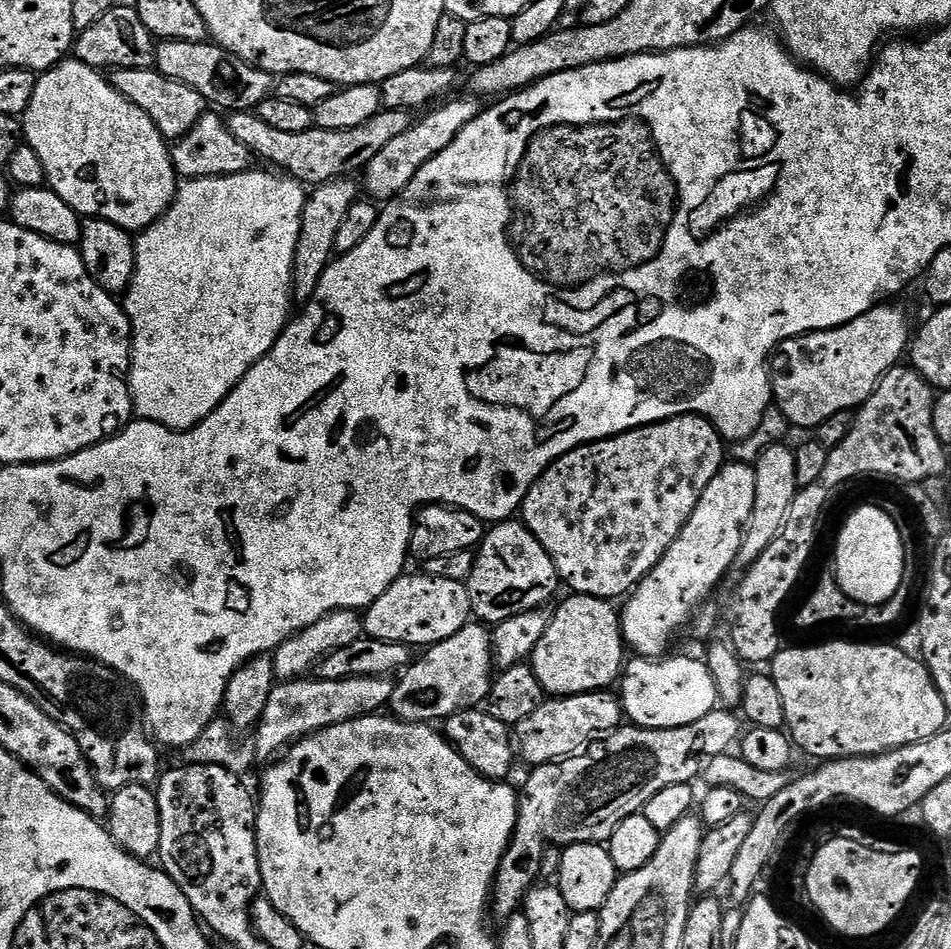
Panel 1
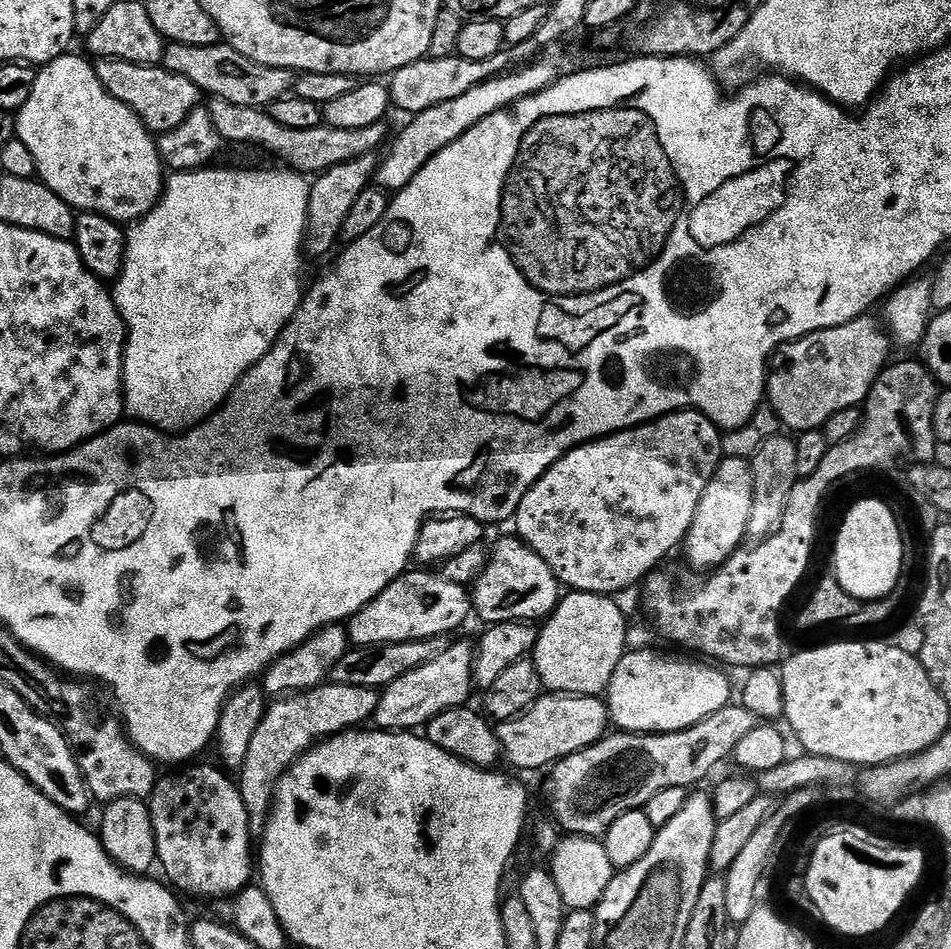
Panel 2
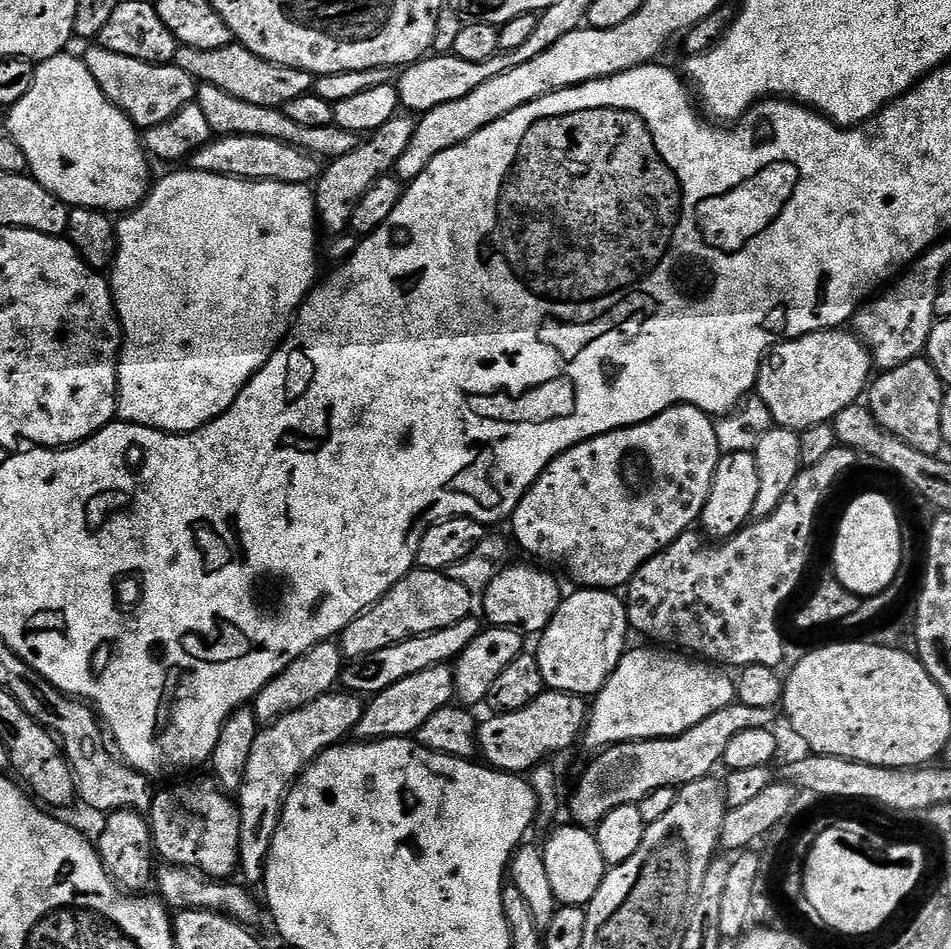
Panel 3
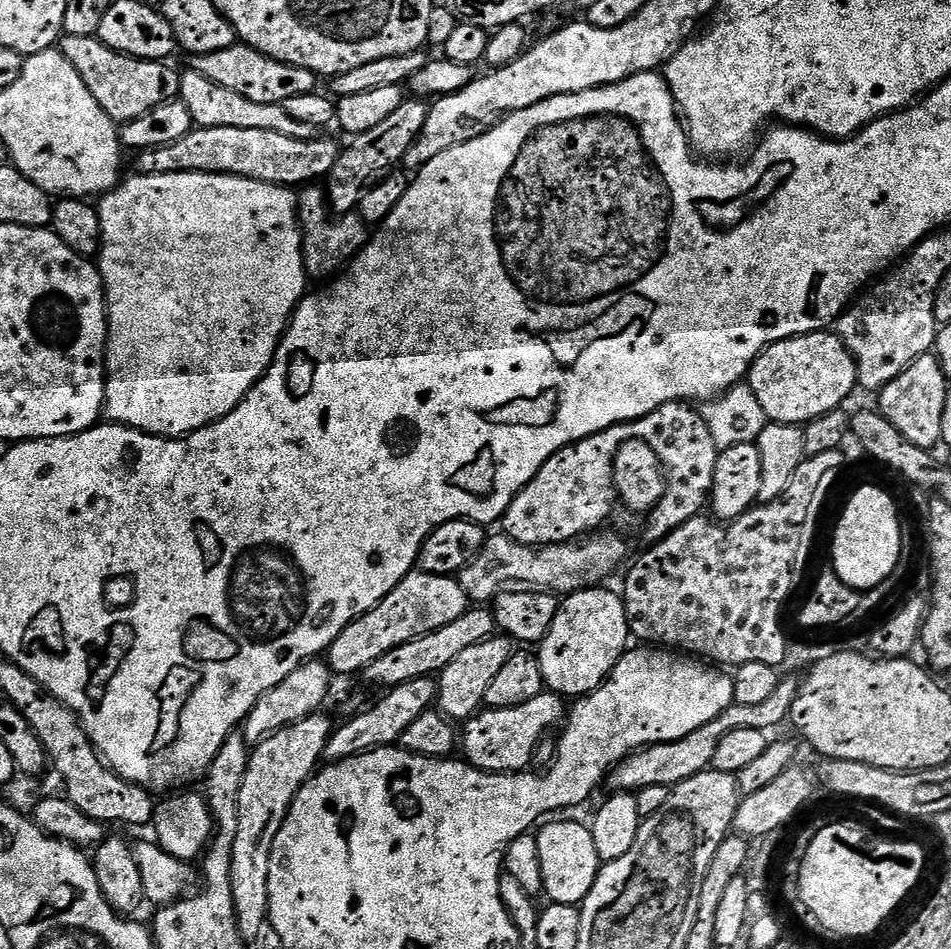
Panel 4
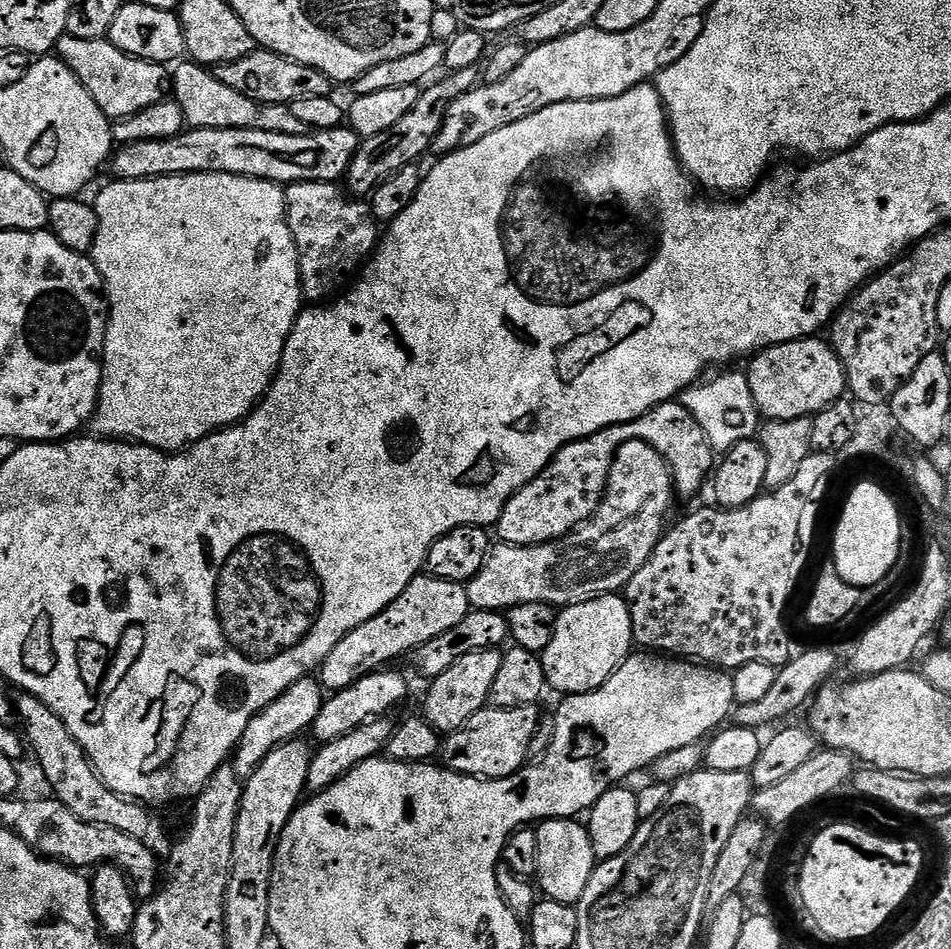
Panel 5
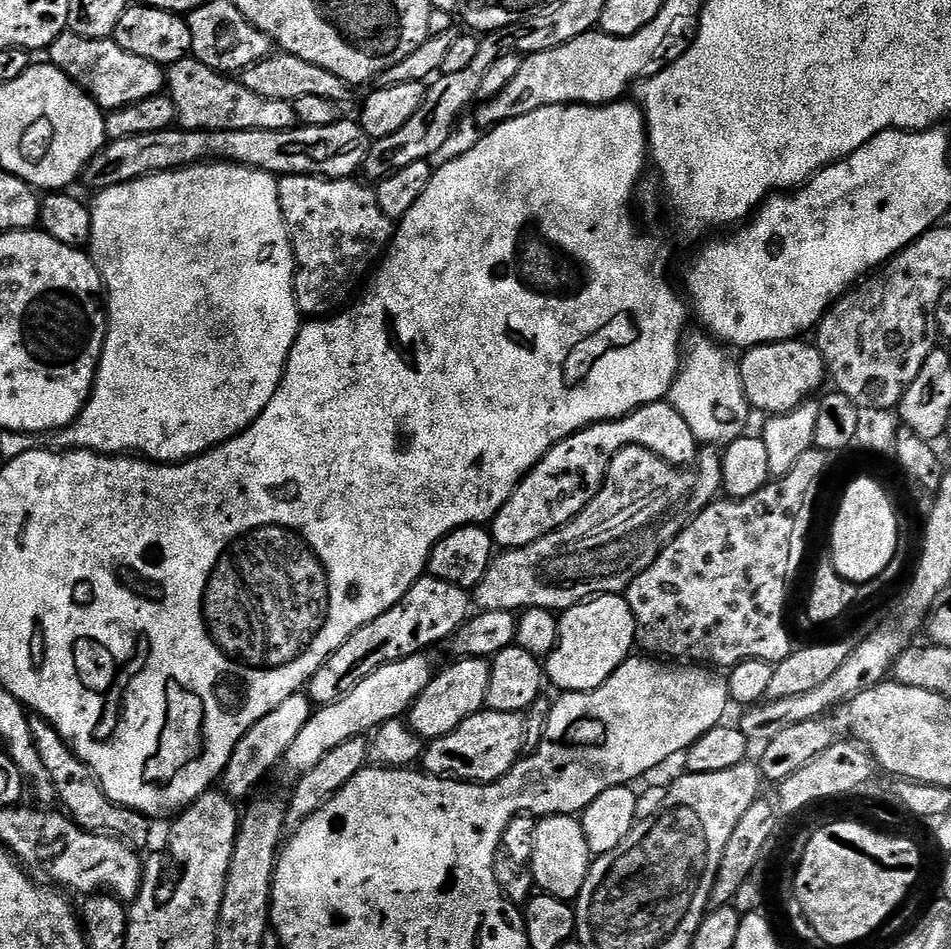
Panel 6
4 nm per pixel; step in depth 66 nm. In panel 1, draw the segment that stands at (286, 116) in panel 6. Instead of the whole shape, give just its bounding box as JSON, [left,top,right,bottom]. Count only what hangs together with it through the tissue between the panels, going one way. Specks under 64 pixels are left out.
[226,108,414,186]

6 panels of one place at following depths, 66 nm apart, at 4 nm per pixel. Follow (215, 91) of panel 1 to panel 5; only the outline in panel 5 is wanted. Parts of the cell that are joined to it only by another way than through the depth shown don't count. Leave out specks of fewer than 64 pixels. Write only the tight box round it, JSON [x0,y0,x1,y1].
[214,48,334,106]

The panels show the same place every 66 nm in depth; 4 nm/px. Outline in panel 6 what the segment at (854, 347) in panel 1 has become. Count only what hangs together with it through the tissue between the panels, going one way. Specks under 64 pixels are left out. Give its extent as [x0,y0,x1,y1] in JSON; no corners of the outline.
[739,338,826,416]

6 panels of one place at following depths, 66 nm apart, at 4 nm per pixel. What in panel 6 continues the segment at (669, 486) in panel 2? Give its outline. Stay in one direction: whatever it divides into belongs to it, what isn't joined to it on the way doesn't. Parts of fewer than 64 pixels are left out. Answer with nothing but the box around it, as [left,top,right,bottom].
[490,402,702,550]

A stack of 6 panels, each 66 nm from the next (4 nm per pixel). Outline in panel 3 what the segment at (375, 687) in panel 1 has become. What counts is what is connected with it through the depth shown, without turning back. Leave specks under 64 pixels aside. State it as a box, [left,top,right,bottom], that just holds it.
[238,690,365,881]

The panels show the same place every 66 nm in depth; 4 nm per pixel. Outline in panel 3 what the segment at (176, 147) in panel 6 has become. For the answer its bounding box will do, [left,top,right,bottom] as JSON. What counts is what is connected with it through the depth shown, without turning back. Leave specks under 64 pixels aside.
[190,136,322,184]

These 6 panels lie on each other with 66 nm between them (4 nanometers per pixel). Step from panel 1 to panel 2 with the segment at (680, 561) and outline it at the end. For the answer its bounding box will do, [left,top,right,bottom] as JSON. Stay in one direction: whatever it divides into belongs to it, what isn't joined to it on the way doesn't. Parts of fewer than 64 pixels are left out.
[682,456,754,574]

